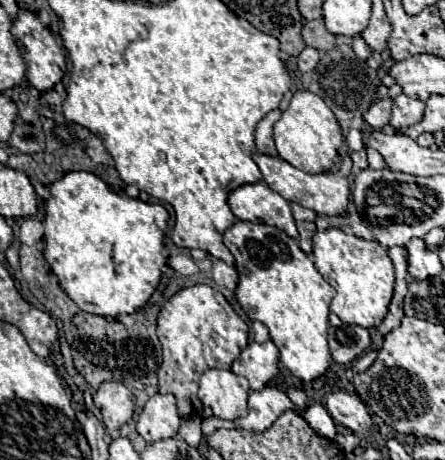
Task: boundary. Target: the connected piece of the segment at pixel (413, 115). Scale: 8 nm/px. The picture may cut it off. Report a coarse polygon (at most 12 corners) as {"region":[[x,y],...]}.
{"region":[[399,94],[391,126],[401,132],[423,120],[425,102]]}

